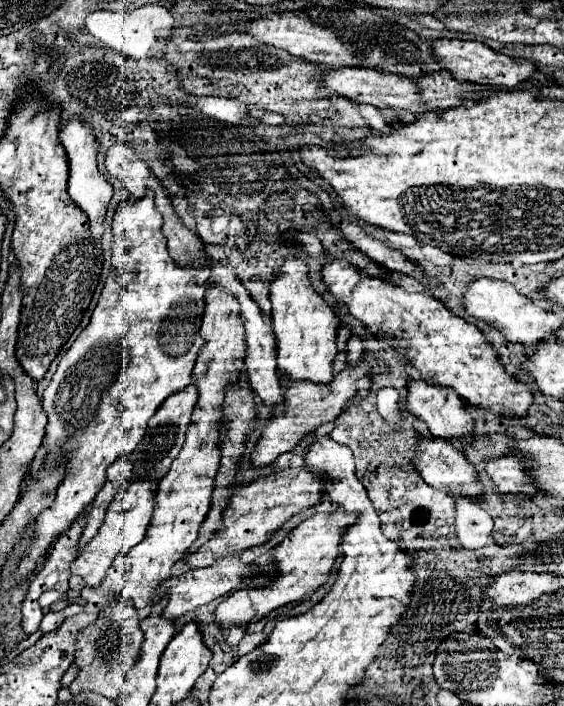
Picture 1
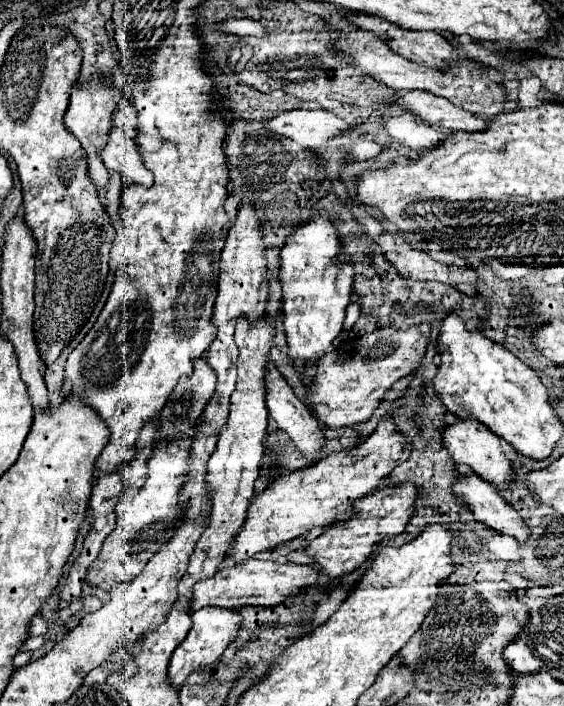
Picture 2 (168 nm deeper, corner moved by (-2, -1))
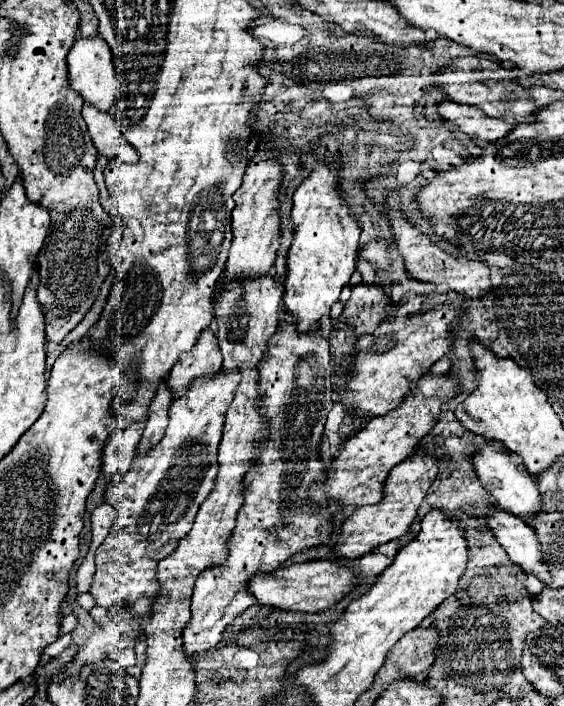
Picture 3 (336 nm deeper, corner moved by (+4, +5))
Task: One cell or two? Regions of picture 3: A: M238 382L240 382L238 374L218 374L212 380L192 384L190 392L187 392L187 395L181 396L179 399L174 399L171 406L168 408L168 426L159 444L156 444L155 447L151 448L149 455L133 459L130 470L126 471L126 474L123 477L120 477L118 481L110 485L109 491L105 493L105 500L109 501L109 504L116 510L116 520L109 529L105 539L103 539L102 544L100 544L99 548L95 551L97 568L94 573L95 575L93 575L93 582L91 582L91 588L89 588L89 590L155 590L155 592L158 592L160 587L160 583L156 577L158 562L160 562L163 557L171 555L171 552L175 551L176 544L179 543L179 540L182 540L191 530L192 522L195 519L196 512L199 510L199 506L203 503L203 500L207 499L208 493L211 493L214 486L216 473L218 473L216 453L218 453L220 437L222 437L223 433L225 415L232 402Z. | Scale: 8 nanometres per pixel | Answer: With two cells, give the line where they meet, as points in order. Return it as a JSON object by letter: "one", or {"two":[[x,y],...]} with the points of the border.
{"A":"one"}

